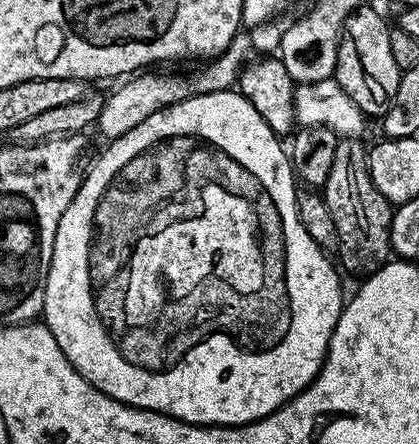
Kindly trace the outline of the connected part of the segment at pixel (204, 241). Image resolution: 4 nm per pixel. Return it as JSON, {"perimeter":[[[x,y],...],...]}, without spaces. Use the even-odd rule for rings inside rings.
{"perimeter":[[[233,89],[195,95],[186,101],[175,103],[150,117],[146,117],[146,121],[142,121],[142,125],[134,125],[134,129],[130,129],[130,133],[111,140],[107,144],[108,148],[97,157],[96,164],[89,171],[87,168],[86,174],[81,178],[78,193],[70,201],[66,213],[62,213],[62,221],[58,225],[52,264],[48,270],[42,312],[43,322],[50,329],[50,333],[54,333],[54,341],[58,341],[58,345],[62,349],[62,353],[66,353],[70,365],[78,373],[82,373],[82,377],[86,377],[86,381],[90,381],[98,390],[114,397],[119,403],[125,403],[127,407],[140,407],[144,411],[158,411],[161,415],[171,415],[174,419],[180,419],[183,423],[198,423],[217,427],[238,427],[245,423],[252,423],[255,419],[273,415],[283,403],[289,403],[295,395],[307,392],[307,387],[310,386],[309,388],[311,388],[317,382],[320,366],[323,365],[324,359],[328,355],[332,330],[336,328],[340,311],[346,302],[346,294],[344,295],[343,289],[340,288],[341,272],[338,270],[337,264],[333,260],[333,264],[328,260],[331,258],[313,241],[310,233],[306,233],[302,221],[298,221],[298,209],[296,208],[298,183],[294,178],[289,152],[286,150],[285,144],[283,147],[280,143],[283,142],[270,129],[270,125],[266,125],[266,121],[262,121],[258,109],[254,109],[254,105],[250,105],[248,98],[241,95],[239,90]]]}

